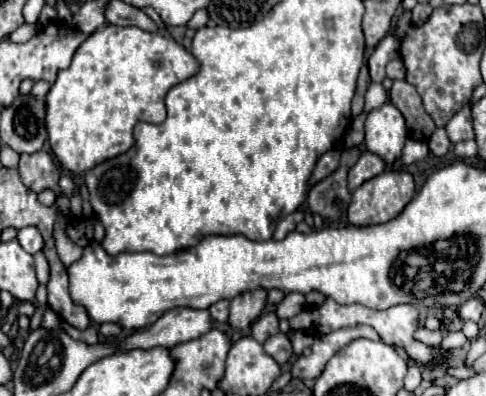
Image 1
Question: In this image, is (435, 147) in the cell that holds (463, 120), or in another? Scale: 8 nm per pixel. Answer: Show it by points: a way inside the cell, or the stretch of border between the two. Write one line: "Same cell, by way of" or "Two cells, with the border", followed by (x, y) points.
Two cells, with the border (445, 128), (446, 133), (448, 134), (448, 137), (450, 138), (450, 141), (453, 144)

